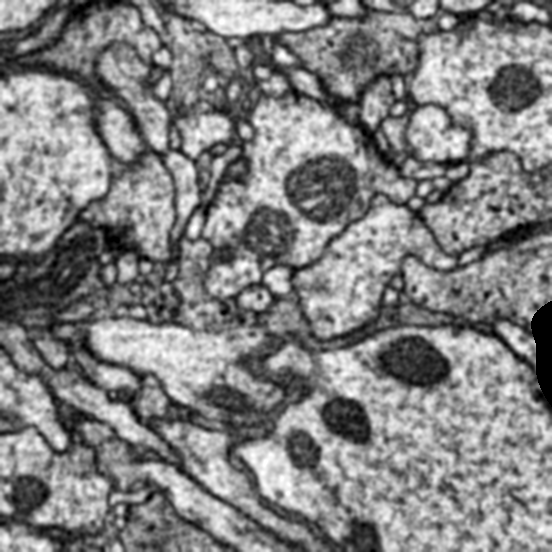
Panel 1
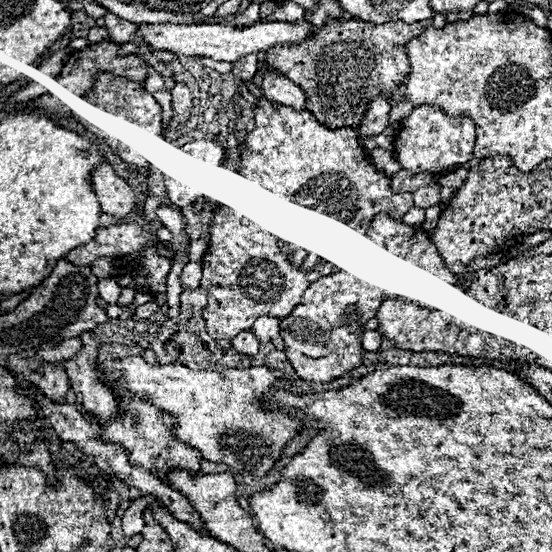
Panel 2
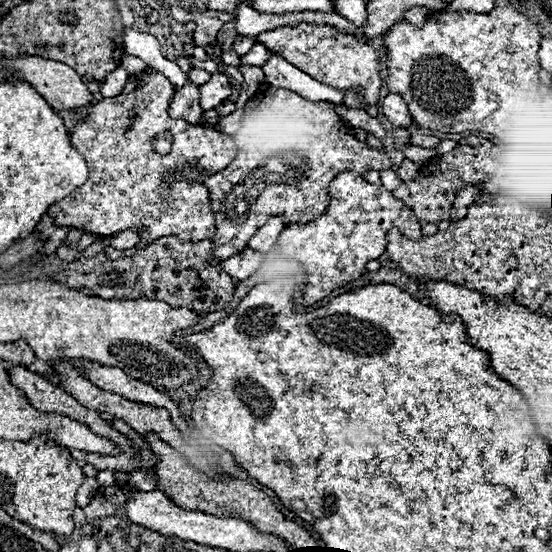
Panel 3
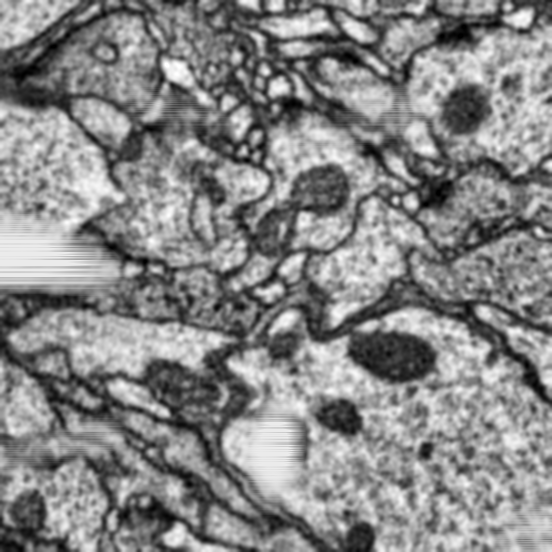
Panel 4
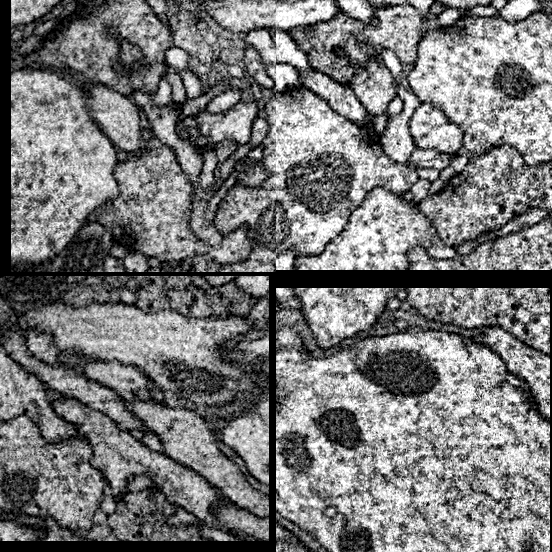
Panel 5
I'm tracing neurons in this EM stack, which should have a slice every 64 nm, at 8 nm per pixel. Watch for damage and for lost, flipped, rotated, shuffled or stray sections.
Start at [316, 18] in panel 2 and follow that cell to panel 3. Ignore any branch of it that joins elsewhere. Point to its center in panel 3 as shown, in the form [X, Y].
[353, 7]

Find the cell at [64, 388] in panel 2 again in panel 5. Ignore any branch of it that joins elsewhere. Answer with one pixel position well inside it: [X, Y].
[41, 346]

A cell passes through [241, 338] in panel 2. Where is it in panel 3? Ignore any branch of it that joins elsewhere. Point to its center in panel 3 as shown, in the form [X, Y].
[243, 265]

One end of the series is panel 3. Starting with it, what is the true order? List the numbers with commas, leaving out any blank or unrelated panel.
3, 4, 5, 1, 2

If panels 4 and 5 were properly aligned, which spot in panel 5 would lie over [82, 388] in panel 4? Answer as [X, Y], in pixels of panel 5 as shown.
[68, 375]

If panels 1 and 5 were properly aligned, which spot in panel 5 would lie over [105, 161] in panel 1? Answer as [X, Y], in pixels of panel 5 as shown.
[115, 157]

